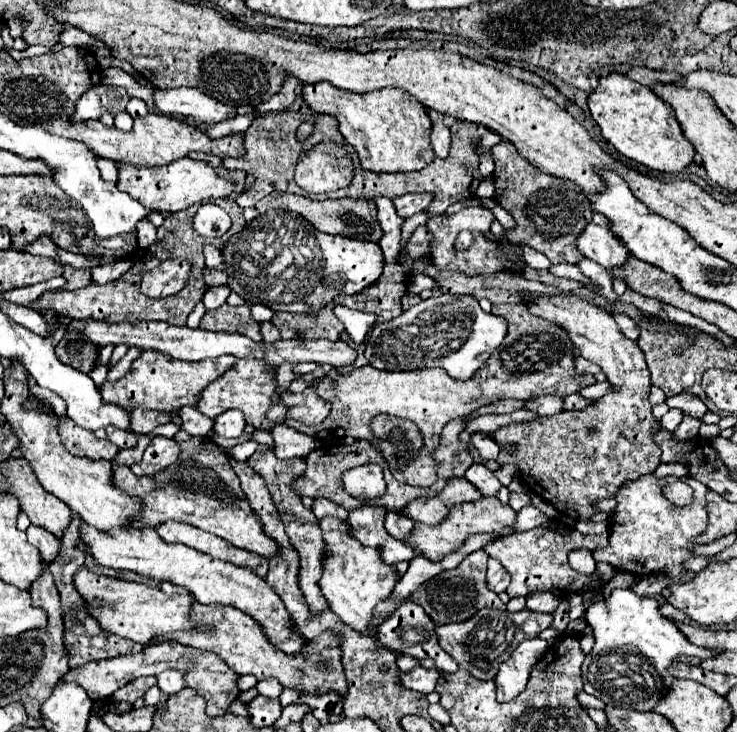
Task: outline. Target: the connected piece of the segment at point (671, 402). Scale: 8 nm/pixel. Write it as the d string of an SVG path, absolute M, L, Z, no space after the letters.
M676 395L676 397L670 397L670 399L666 399L666 405L682 409L686 415L704 417L704 413L706 413L706 405L698 397L694 397L694 395Z

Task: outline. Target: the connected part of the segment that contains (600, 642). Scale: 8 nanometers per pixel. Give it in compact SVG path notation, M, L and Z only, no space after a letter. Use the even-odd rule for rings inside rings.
M616 589L608 601L592 603L586 609L586 621L594 631L594 647L582 663L584 691L596 695L606 705L652 711L656 703L672 689L676 677L670 673L680 655L700 661L720 655L718 651L692 645L674 621L660 613L660 603L652 597L640 597L630 589ZM640 643L654 643L654 659L640 655Z

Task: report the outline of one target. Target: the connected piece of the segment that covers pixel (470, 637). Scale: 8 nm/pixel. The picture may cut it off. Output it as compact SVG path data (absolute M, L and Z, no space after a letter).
M480 609L476 611L476 615L462 623L436 623L436 635L440 647L450 653L460 667L468 669L478 679L494 679L498 665L512 655L516 645L536 637L542 629L550 627L550 623L552 615L536 613L530 609L522 609L518 613L510 613L506 609Z

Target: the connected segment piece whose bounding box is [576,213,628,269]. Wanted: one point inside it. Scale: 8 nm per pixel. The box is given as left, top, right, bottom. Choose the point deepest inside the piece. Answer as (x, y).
(597, 242)

